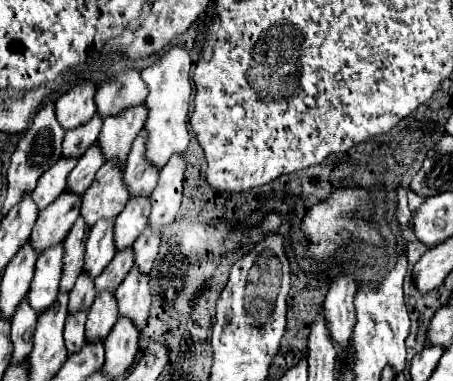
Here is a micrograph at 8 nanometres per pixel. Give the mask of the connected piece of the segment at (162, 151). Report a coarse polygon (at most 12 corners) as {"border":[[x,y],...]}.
{"border":[[165,50],[147,84],[145,158],[163,168],[189,144],[191,58]]}

